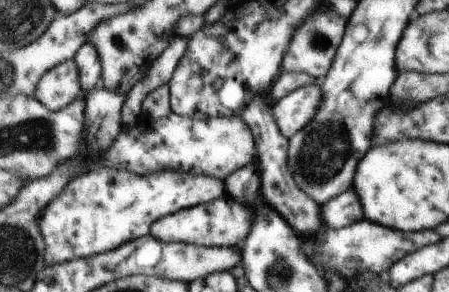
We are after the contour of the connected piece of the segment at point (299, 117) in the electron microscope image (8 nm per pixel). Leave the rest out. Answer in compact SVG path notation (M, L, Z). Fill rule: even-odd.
M321 80L308 86L297 88L276 102L272 107L274 122L286 138L292 138L296 133L312 122L320 110L323 101L323 91L320 90Z

